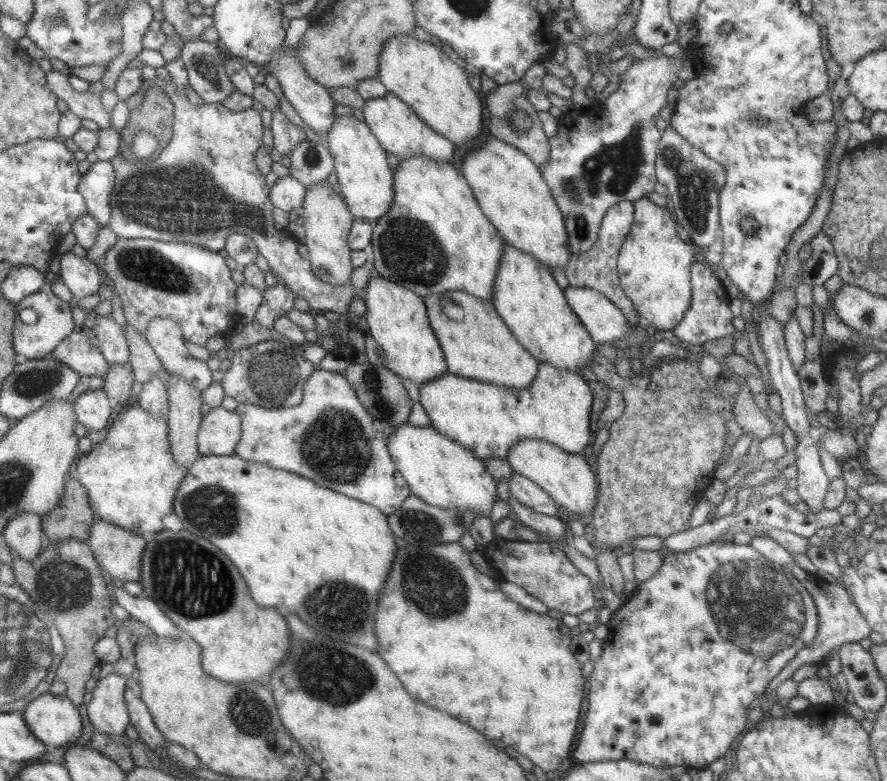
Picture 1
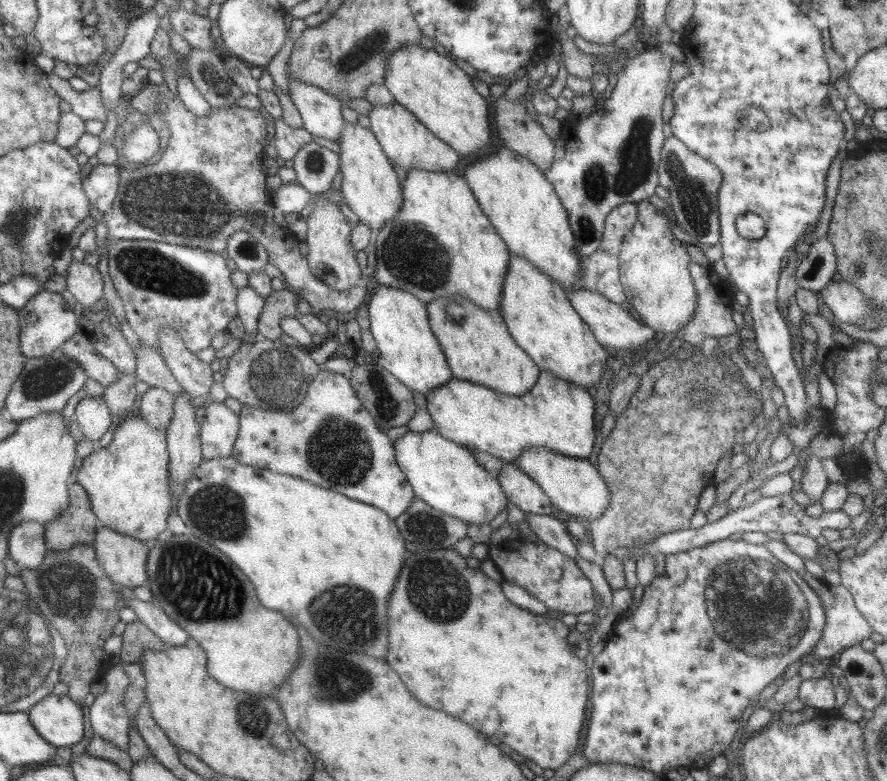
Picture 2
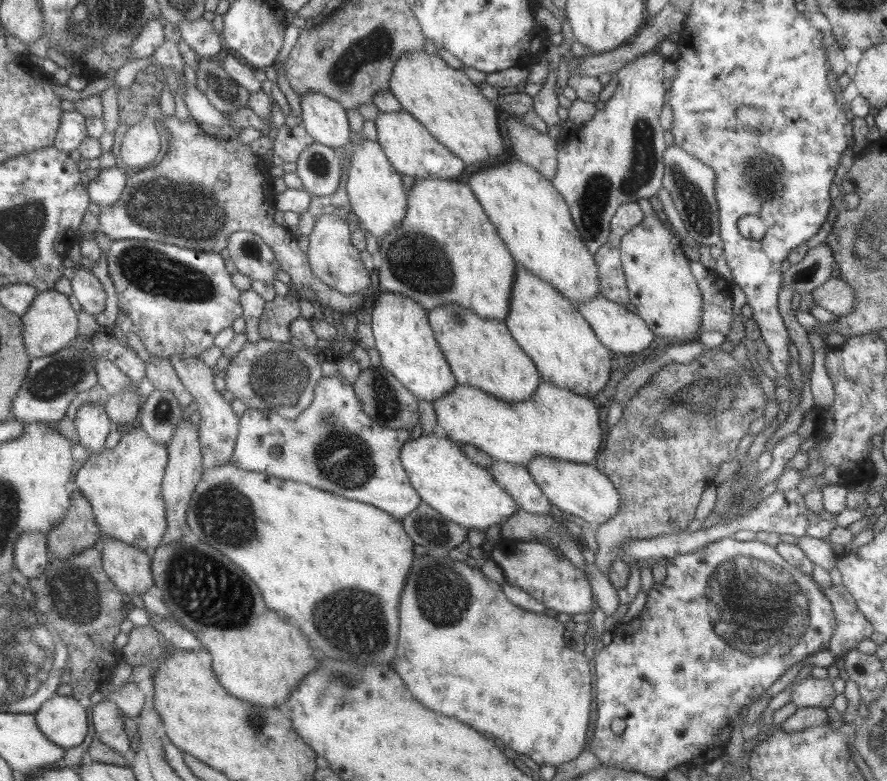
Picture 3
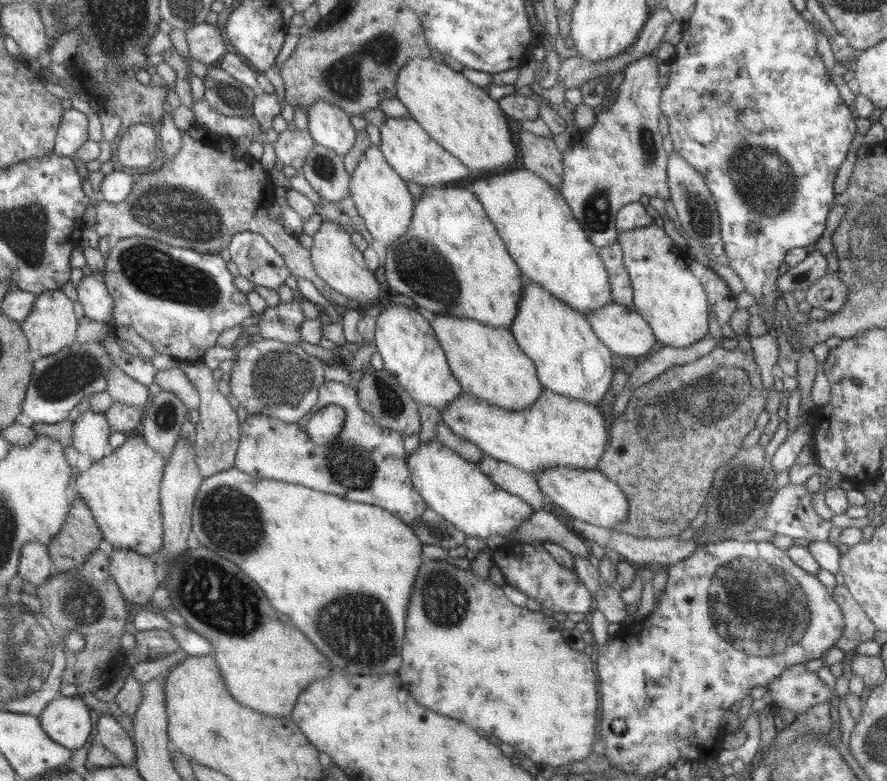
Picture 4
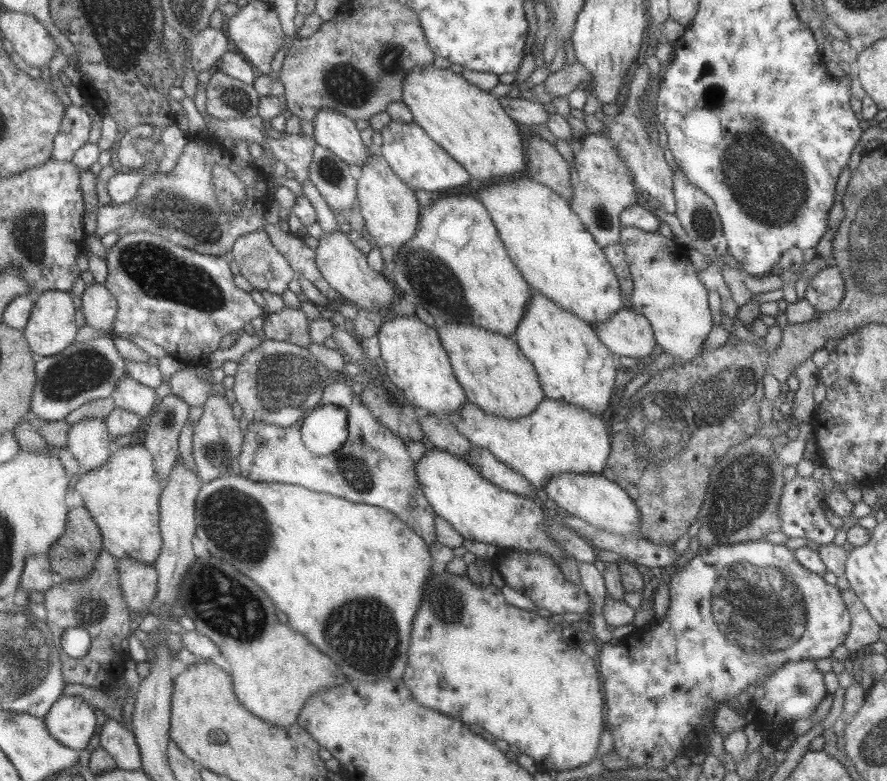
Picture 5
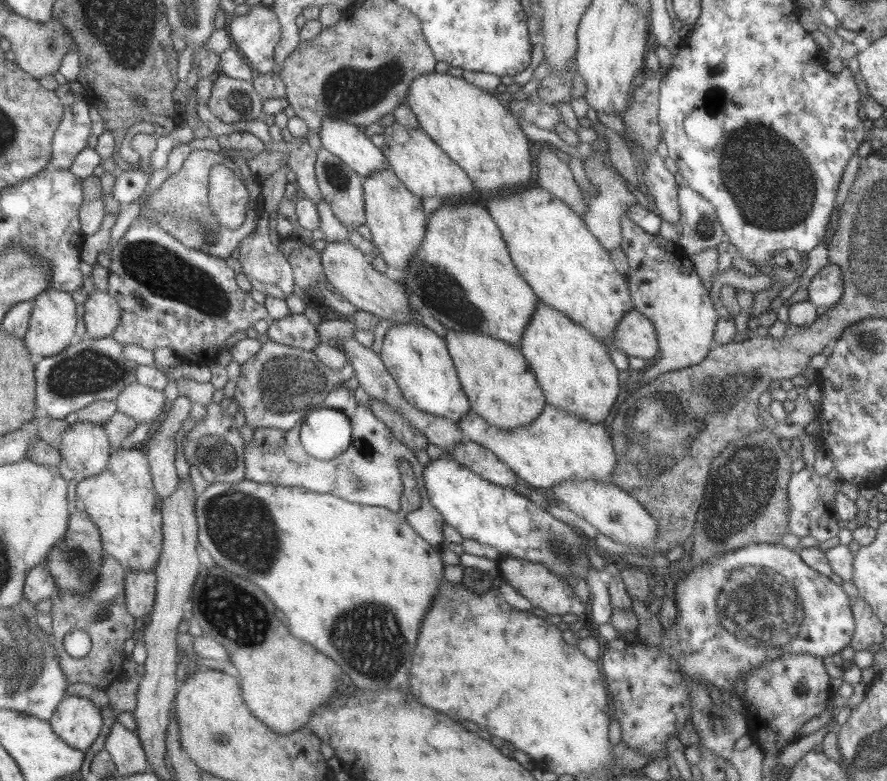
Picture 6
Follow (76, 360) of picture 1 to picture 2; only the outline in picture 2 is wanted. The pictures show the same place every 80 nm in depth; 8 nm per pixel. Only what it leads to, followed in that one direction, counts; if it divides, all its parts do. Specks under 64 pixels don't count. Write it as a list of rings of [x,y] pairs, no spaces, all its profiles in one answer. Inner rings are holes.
[[[83,331],[75,333],[61,349],[69,358],[76,360],[89,377],[106,387],[118,377],[119,368],[95,348]]]

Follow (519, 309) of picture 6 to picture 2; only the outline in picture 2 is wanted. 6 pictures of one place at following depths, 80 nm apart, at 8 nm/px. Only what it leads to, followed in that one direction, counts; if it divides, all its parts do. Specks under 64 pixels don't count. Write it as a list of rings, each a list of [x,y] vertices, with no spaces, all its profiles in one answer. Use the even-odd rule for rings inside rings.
[[[417,167],[407,170],[405,179],[401,182],[400,194],[400,209],[389,220],[384,220],[382,224],[383,228],[377,230],[377,236],[374,238],[375,247],[375,267],[374,278],[379,285],[390,286],[393,288],[399,288],[405,292],[410,292],[415,298],[423,301],[427,304],[434,298],[439,298],[445,295],[459,295],[468,298],[473,304],[476,304],[479,308],[498,311],[500,286],[504,274],[506,273],[507,263],[510,257],[508,248],[503,242],[494,226],[489,222],[489,219],[483,214],[478,202],[475,200],[471,189],[467,186],[466,180],[463,176],[457,175],[454,171],[426,171],[418,169]]]

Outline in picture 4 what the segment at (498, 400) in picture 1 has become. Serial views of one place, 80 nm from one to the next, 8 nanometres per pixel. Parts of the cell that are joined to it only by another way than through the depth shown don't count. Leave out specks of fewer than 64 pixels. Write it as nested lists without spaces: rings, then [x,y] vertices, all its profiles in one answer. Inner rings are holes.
[[[543,388],[527,408],[510,411],[487,404],[476,396],[459,393],[443,408],[439,419],[453,435],[468,440],[483,454],[534,476],[541,468],[595,469],[607,444],[605,420],[597,407]]]

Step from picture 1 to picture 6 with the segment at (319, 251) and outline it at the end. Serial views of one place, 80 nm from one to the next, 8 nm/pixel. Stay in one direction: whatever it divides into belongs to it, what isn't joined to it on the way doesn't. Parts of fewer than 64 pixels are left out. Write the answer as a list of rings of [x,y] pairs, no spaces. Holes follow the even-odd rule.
[[[347,239],[326,242],[321,253],[322,269],[334,288],[343,298],[346,298],[357,310],[369,312],[379,319],[389,319],[392,324],[421,323],[421,317],[410,313],[407,306],[409,293],[403,284],[391,281],[384,273],[375,271],[370,265],[368,256],[355,248]]]

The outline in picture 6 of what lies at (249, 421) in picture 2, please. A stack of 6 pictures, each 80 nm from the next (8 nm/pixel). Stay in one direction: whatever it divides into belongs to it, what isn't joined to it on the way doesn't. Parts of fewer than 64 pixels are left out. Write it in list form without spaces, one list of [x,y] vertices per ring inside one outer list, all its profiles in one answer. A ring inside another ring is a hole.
[[[341,385],[332,388],[323,406],[342,410],[351,423],[351,444],[345,452],[341,452],[341,455],[331,460],[317,460],[309,456],[299,444],[299,434],[287,434],[279,428],[257,428],[254,429],[254,437],[248,444],[245,454],[246,478],[261,484],[273,483],[285,487],[307,488],[319,494],[327,492],[333,496],[343,496],[343,500],[351,500],[355,504],[383,507],[391,512],[397,512],[403,492],[397,460],[406,460],[419,489],[421,503],[415,512],[406,513],[404,518],[425,542],[438,547],[442,542],[444,520],[426,496],[422,479],[424,466],[417,462],[414,452],[395,439],[389,428],[375,418],[368,406],[359,404],[351,389]]]

